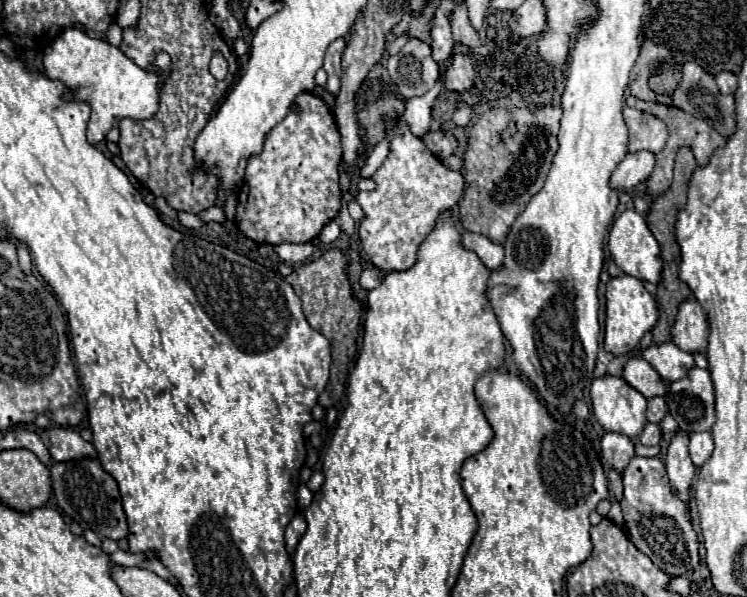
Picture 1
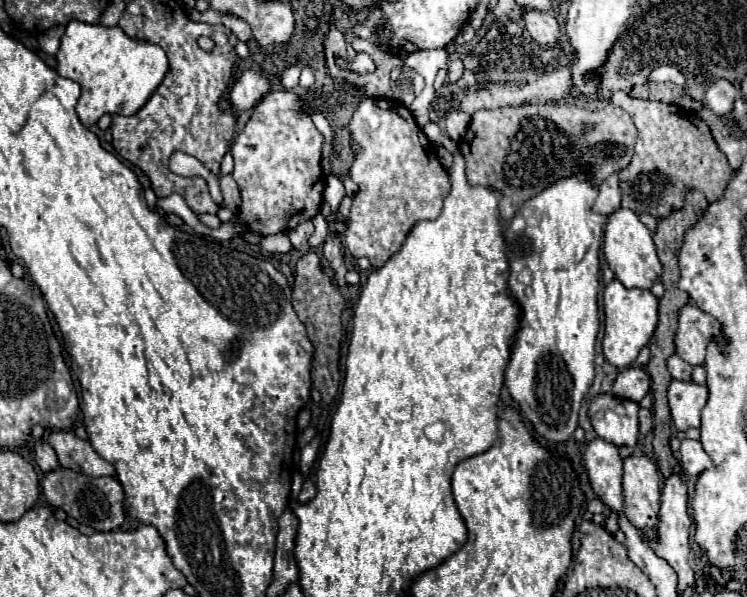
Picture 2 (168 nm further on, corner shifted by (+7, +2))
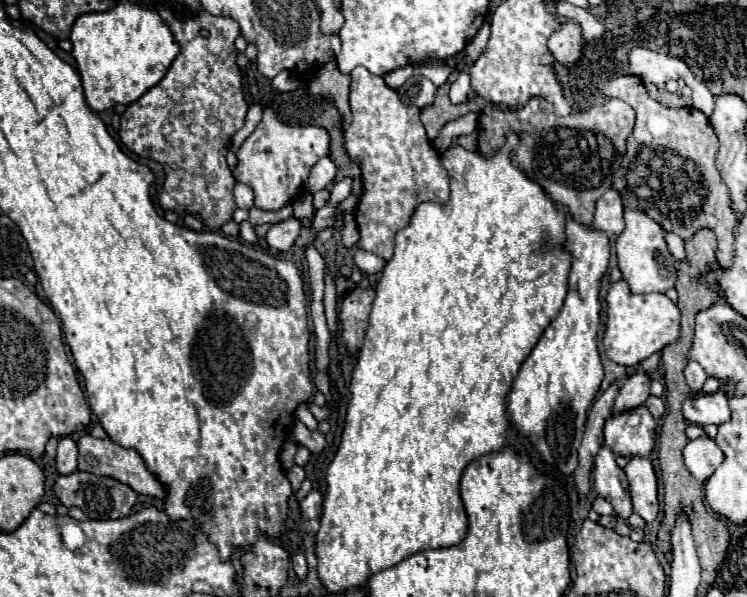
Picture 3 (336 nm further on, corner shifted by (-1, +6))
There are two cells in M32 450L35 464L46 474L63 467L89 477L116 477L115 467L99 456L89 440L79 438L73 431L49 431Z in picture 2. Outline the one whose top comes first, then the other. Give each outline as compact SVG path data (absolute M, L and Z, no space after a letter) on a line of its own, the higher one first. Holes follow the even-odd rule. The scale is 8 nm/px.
M49 431L46 439L57 452L60 467L89 477L116 477L115 467L99 456L89 440L79 438L75 432Z
M45 438L42 441L36 442L32 447L34 452L35 464L38 465L46 474L50 471L55 471L60 467L59 458L55 449L51 447L48 440Z

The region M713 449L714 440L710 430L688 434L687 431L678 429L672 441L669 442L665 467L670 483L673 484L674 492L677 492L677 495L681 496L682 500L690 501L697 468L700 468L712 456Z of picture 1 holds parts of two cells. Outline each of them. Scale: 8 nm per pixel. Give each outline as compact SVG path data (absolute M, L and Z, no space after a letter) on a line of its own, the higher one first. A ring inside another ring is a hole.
M678 429L672 441L667 447L665 467L670 483L673 484L674 492L681 496L682 500L689 502L691 499L692 486L697 474L697 467L690 458L689 434L683 429Z
M700 431L689 434L688 452L694 466L700 468L712 456L714 440L709 431Z

